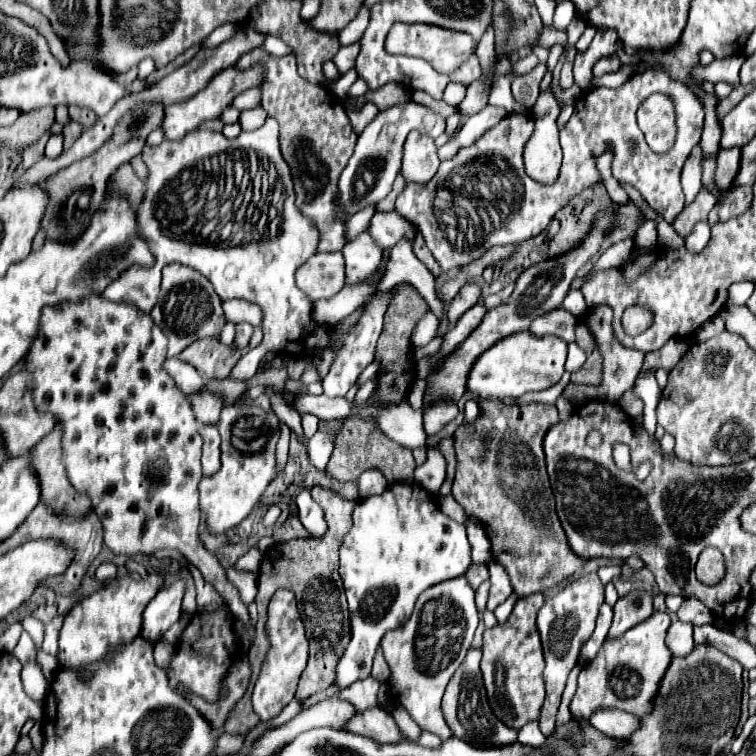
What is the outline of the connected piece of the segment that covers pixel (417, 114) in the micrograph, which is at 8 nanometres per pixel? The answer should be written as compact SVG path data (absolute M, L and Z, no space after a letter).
M406 102L402 106L392 106L382 110L366 128L364 132L358 136L354 154L348 162L348 166L344 168L342 176L340 176L340 204L342 210L346 212L346 216L352 216L356 212L360 212L362 208L366 208L368 204L376 204L382 198L388 196L388 192L392 190L394 178L400 172L402 166L402 146L406 142L406 136L412 130L420 130L430 134L434 130L434 126L440 122L442 116L438 116L436 112L432 112L426 106L420 106L416 102Z

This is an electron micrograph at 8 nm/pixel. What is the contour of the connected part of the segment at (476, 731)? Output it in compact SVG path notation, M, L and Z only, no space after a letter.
M470 648L462 666L456 670L456 674L452 676L452 680L446 686L444 698L442 698L442 712L446 722L450 724L454 736L474 744L474 746L494 746L494 744L512 744L516 740L516 732L512 728L502 728L498 730L496 724L498 720L494 718L488 700L486 700L486 690L482 684L482 676L480 676L480 658L482 658L482 650L480 648Z

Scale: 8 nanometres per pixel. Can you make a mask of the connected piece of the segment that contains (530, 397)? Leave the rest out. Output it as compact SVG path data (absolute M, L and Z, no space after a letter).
M566 372L566 374L564 374L564 378L562 378L556 386L552 386L552 388L548 388L548 390L542 390L542 392L530 392L530 394L524 394L524 396L520 396L520 398L518 398L518 402L520 402L520 404L528 404L528 402L556 404L558 396L564 392L564 388L566 388L568 384L570 384L570 374Z

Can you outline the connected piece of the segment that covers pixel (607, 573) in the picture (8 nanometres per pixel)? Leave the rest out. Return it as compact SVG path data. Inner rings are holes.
M604 566L604 568L598 568L598 576L600 576L600 580L604 584L608 584L608 582L612 582L612 578L621 576L621 566Z

